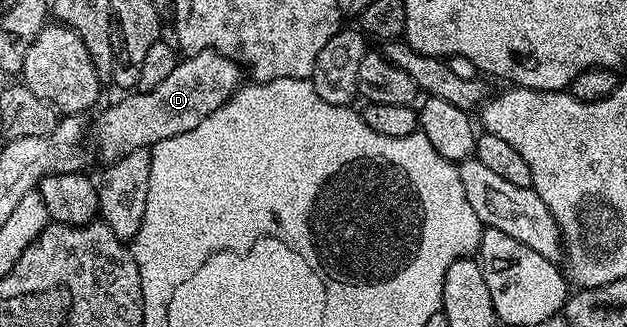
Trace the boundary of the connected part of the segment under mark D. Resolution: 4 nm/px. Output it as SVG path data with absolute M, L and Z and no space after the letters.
M200 51L182 58L155 89L126 94L126 99L111 104L98 117L97 124L91 127L98 153L110 164L119 157L127 157L127 153L144 151L154 143L167 141L167 137L187 133L187 129L199 125L203 117L222 107L239 90L243 83L241 75L242 68L236 61L217 51Z

